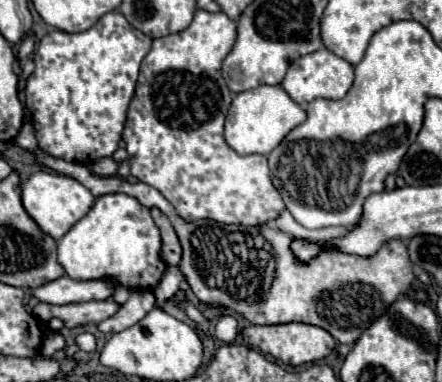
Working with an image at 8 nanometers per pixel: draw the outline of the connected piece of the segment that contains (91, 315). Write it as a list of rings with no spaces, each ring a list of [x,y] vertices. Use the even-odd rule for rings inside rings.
[[[103,300],[103,302],[77,302],[77,304],[63,304],[63,306],[51,306],[47,302],[39,302],[33,308],[33,314],[47,322],[51,316],[57,316],[65,322],[65,326],[81,326],[81,324],[99,324],[101,320],[111,318],[119,310],[119,304],[113,300]]]

